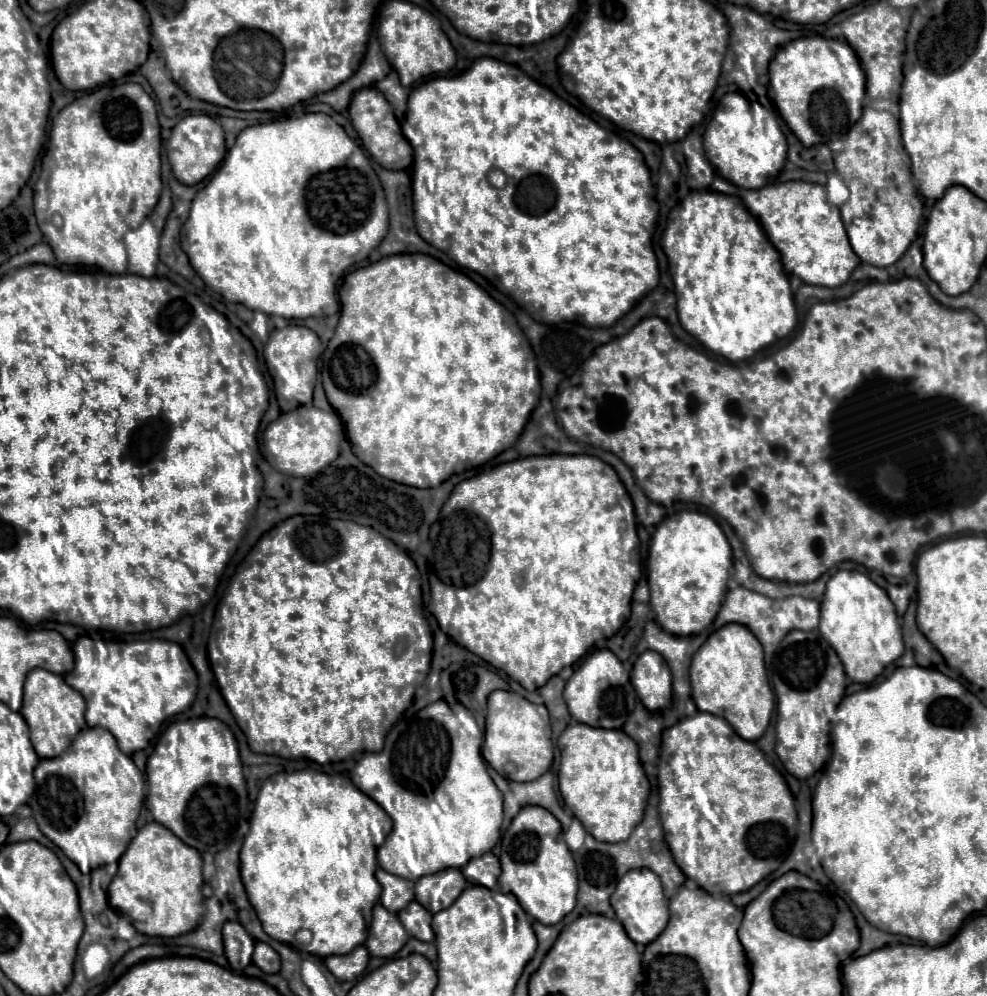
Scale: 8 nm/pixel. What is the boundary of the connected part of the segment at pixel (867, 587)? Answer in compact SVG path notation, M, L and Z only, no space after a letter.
M840 570L828 580L820 604L820 634L836 650L846 676L860 684L874 682L904 652L902 628L892 600L866 574L856 570Z

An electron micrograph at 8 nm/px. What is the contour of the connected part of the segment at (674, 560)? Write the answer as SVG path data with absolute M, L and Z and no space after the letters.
M683 510L664 519L652 536L648 554L650 604L660 626L676 636L690 636L708 628L726 596L730 566L730 544L710 516Z

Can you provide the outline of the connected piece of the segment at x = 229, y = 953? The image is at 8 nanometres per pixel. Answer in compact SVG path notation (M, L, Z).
M226 922L222 928L224 938L224 952L234 972L244 970L252 962L254 952L254 938L244 930L240 922Z

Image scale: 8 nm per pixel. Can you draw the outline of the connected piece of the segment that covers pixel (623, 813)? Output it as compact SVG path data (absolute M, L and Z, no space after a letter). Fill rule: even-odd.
M572 722L558 738L561 751L558 786L564 804L600 842L622 842L642 822L650 792L636 742L622 730L602 730Z

